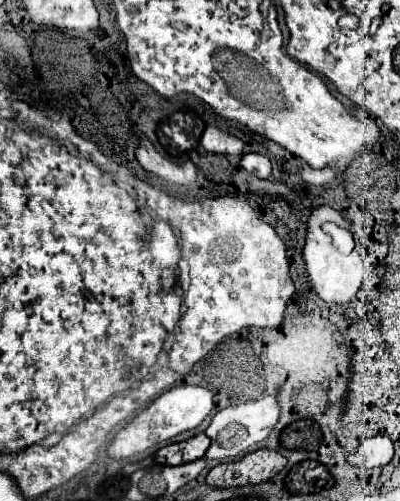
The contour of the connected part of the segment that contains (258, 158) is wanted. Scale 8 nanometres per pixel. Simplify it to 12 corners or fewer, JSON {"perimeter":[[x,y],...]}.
{"perimeter":[[245,154],[241,166],[257,178],[271,174],[263,154]]}

